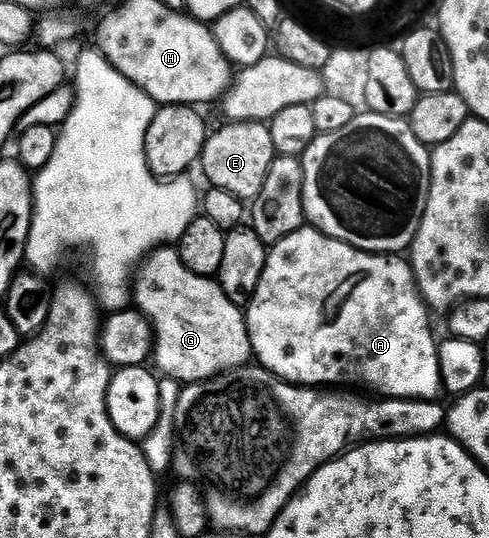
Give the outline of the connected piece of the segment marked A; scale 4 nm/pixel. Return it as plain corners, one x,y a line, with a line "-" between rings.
306,224
301,229
291,232
283,240
279,240
274,246
268,247
269,255
267,264
263,268
263,280
259,280
259,288
255,288
253,301
244,311
245,323
249,329
249,339
253,345
253,358
266,370
270,370
275,376
279,376
285,382
291,382
295,386
307,386
310,388
361,388
366,386
374,390
374,395
381,398
427,398
430,400
442,393
441,369
439,368
439,338
433,335
429,327
431,310
426,305
425,299
417,287
417,279
413,277
413,267
404,257
391,254
372,254
366,250
357,250
351,244
343,240
335,240
327,236
316,226

